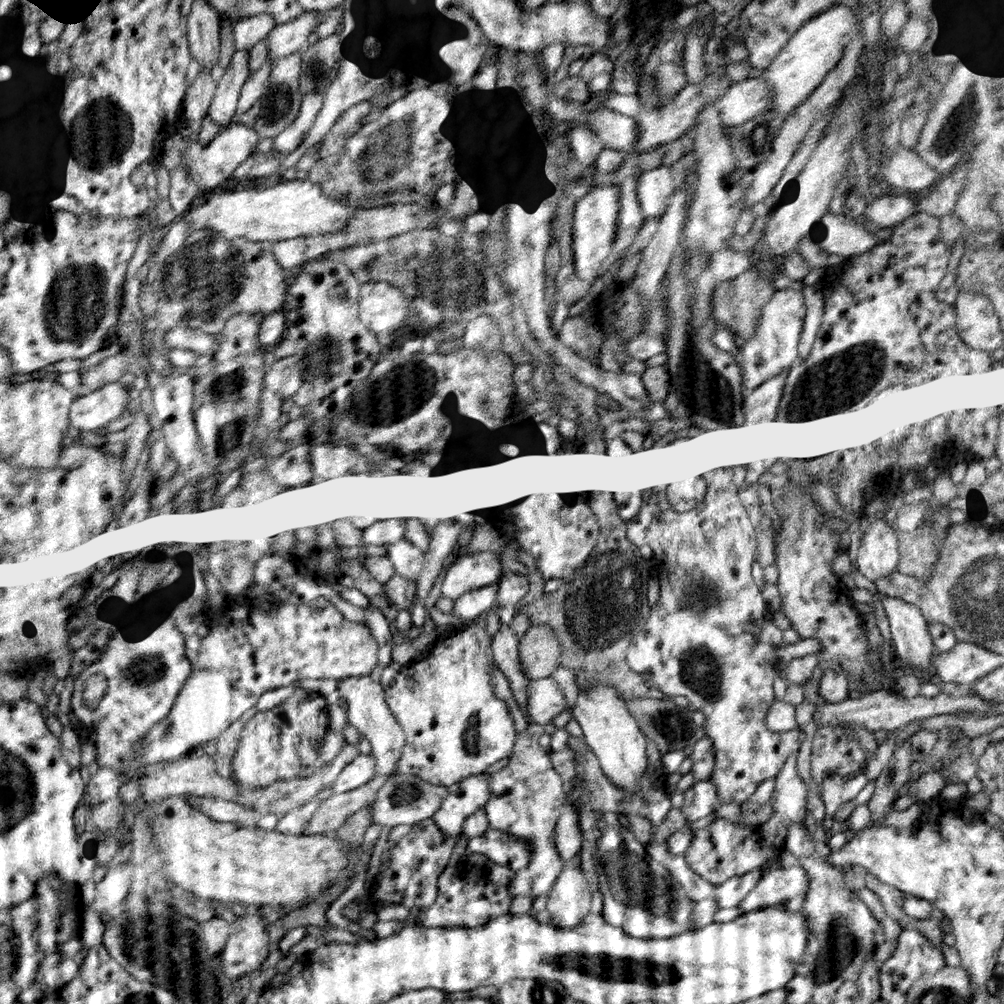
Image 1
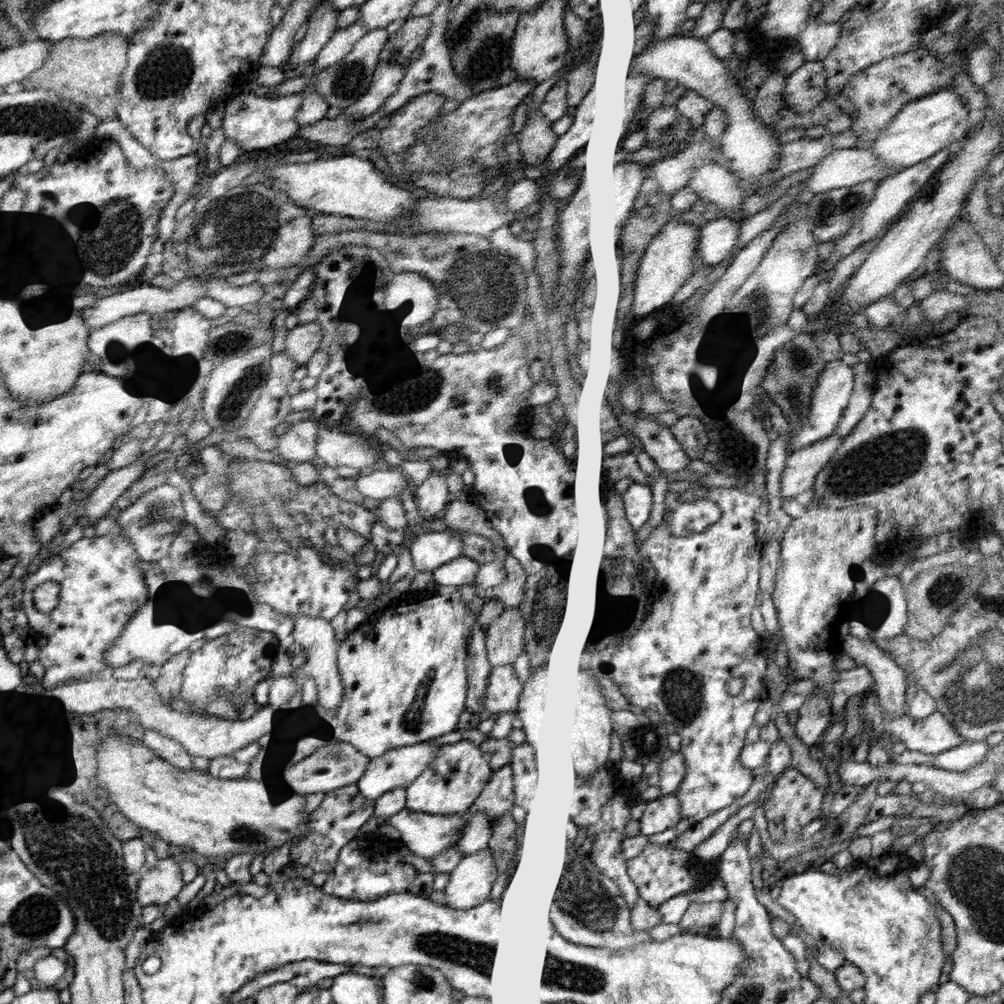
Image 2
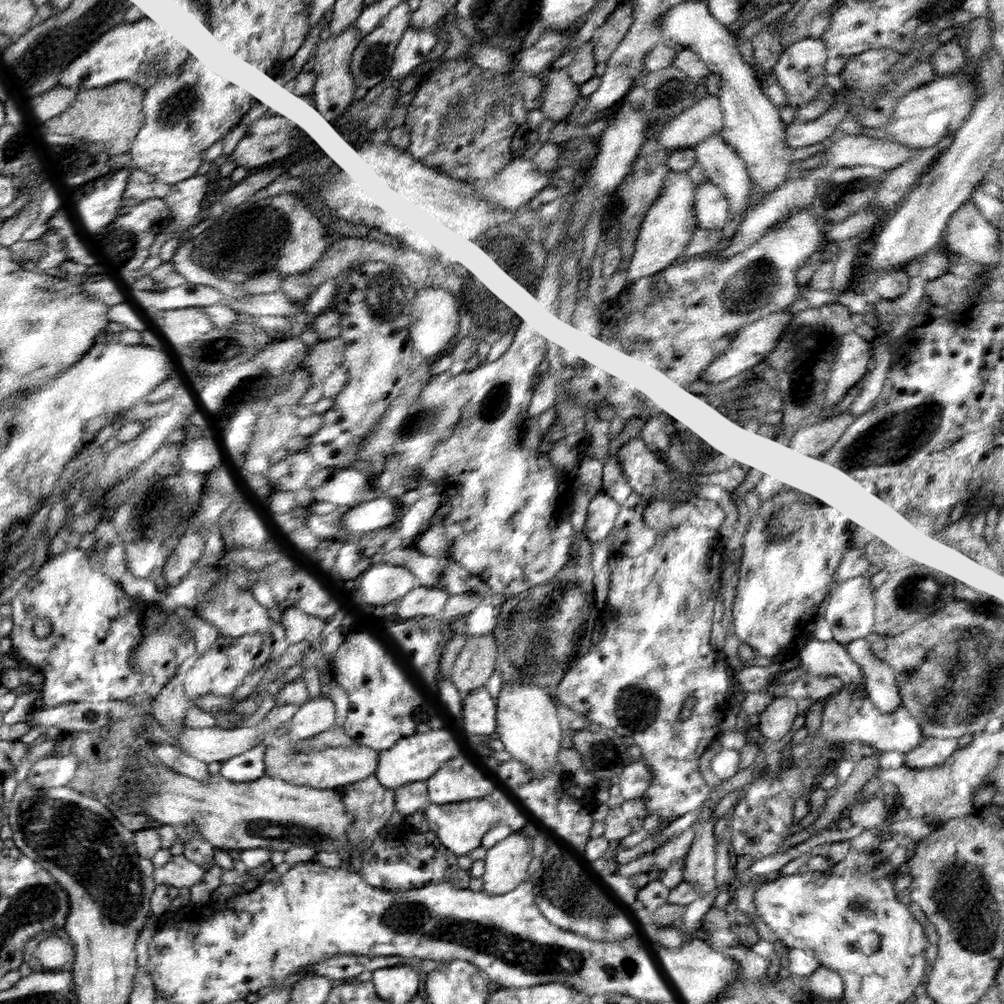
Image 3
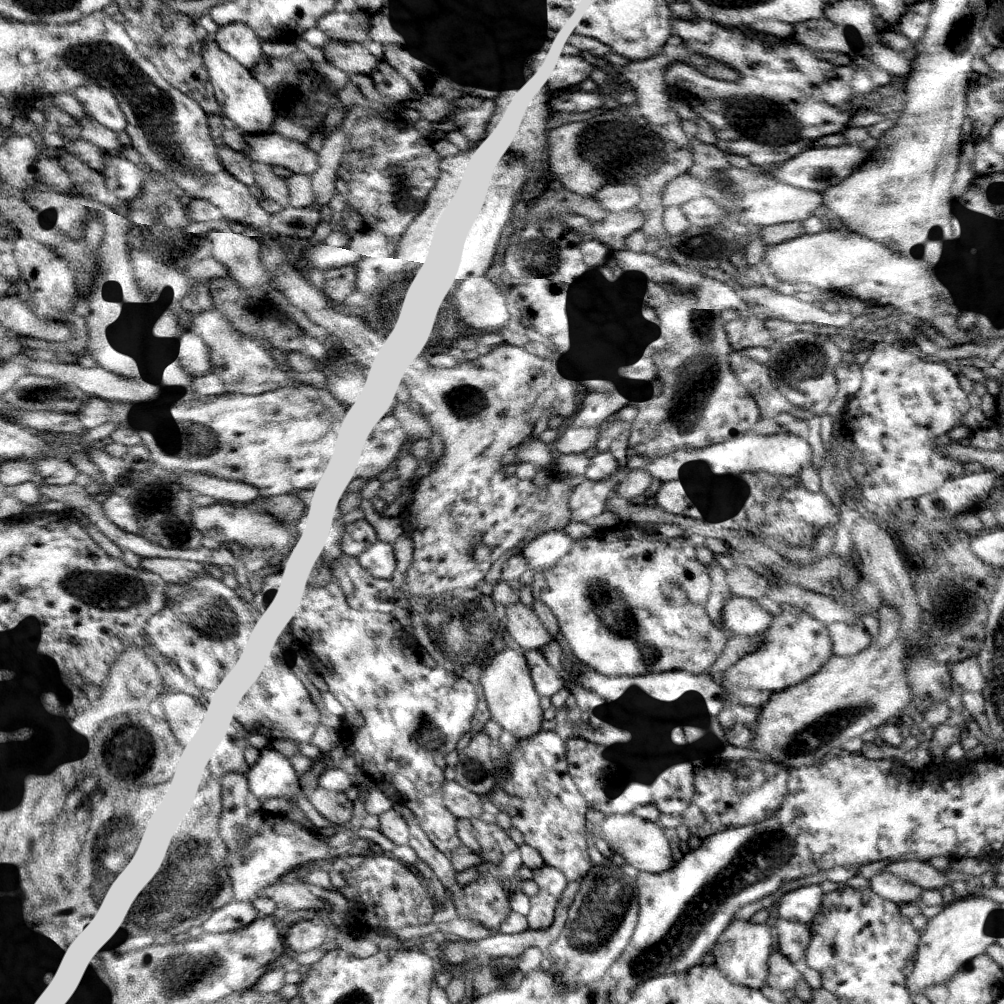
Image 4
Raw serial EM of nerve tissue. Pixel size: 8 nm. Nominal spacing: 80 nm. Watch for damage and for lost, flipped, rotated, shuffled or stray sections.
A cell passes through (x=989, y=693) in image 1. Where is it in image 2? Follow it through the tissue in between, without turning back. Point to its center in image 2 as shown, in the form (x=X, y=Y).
(x=965, y=757)

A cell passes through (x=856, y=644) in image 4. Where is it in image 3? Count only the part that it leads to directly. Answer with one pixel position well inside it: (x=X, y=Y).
(x=249, y=767)

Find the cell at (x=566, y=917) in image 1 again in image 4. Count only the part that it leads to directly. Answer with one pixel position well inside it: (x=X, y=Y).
(x=646, y=848)

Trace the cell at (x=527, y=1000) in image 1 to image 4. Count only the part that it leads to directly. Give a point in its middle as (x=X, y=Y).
(x=741, y=954)

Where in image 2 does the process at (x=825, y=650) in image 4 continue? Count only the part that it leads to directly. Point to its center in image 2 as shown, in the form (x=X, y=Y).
(x=337, y=766)

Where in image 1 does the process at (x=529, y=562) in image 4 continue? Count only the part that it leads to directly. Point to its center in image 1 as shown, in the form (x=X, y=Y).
(x=471, y=605)

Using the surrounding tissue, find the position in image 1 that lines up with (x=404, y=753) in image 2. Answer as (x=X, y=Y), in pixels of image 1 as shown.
(x=472, y=778)

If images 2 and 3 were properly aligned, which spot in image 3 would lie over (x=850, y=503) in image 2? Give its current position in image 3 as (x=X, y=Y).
(x=822, y=511)

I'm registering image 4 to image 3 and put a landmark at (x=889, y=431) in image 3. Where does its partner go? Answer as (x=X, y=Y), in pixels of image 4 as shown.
(x=121, y=584)

